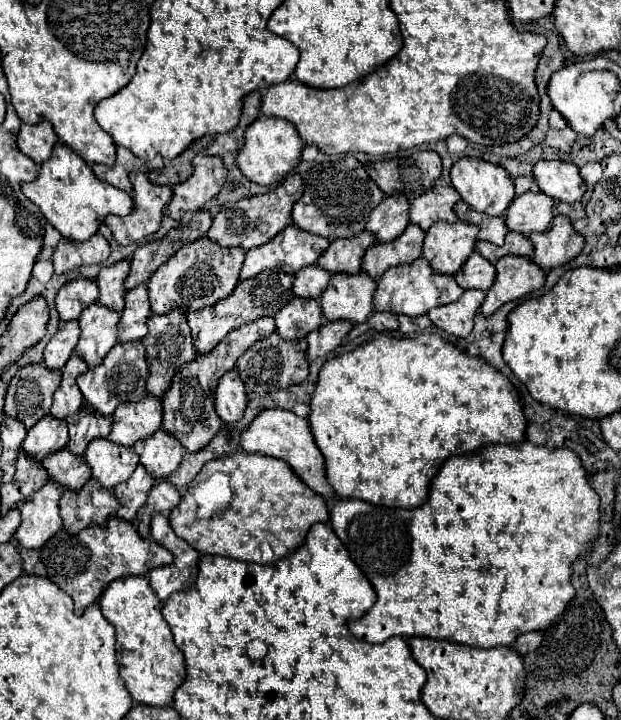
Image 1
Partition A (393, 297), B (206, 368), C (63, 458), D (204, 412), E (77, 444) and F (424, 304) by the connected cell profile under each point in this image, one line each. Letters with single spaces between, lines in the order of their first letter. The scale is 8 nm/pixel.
A F
B D
C
E

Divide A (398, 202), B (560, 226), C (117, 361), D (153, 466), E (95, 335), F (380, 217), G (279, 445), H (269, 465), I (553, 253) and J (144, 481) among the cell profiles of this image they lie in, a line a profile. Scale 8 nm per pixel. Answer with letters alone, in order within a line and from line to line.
A F
B I
C
D
E
G
H
J

